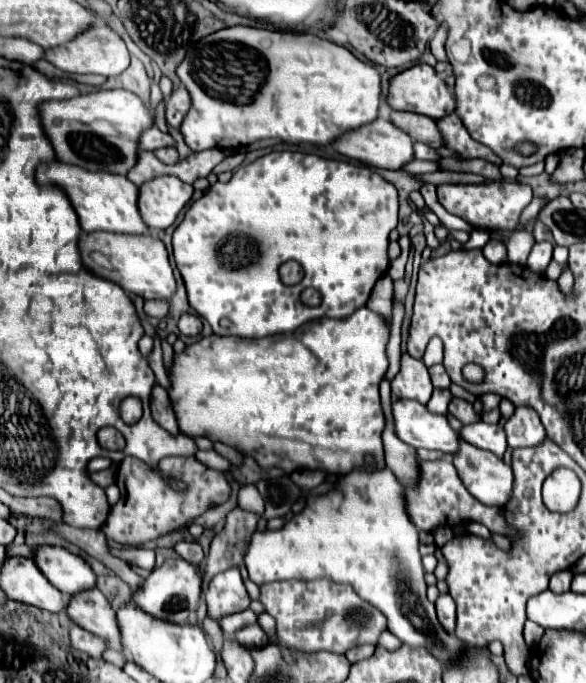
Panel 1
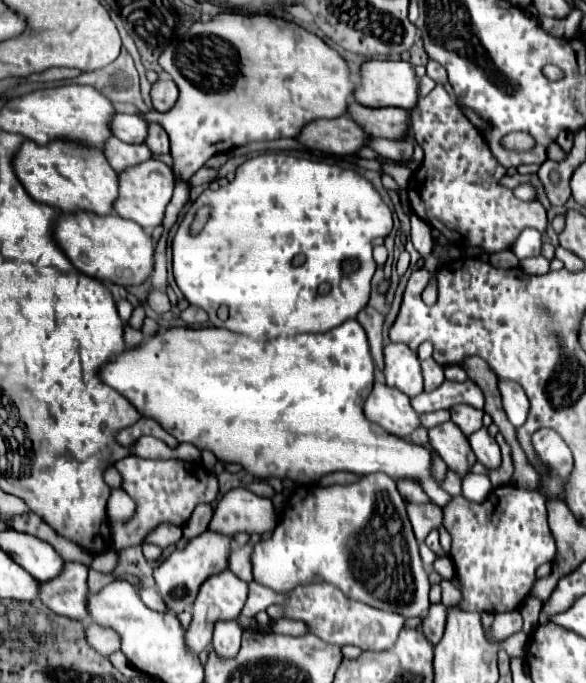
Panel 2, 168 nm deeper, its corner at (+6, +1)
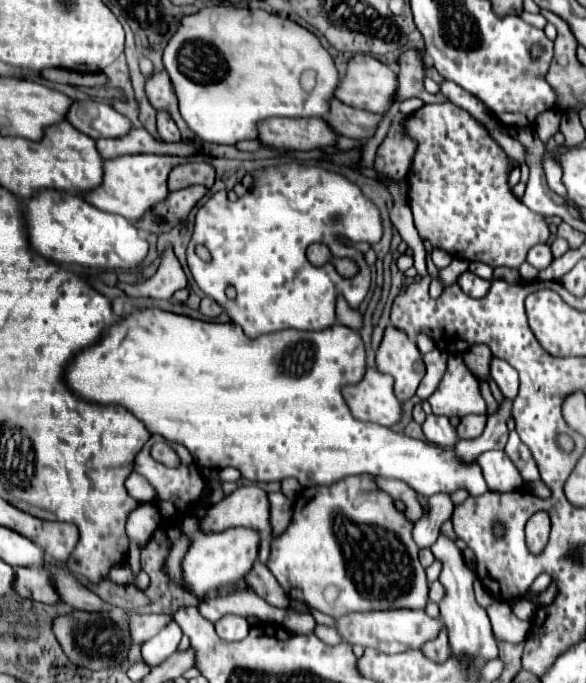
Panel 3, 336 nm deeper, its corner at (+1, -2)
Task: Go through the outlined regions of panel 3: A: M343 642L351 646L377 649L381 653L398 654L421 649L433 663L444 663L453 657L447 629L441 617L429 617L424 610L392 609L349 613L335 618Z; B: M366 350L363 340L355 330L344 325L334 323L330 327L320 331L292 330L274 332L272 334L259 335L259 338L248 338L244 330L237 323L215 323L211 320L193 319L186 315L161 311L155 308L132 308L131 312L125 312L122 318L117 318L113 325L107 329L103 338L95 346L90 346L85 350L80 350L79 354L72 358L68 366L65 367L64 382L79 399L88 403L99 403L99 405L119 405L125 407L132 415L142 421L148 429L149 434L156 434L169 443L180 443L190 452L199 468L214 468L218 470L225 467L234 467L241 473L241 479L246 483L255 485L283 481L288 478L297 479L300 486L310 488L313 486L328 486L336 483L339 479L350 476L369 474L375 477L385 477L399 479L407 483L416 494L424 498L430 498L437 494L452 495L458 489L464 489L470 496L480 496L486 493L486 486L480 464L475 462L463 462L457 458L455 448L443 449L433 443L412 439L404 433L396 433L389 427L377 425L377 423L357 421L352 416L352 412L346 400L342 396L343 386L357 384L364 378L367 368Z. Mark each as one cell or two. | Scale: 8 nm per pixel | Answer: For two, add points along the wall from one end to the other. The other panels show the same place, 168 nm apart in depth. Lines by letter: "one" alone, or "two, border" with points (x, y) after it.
A: two, border (444, 628), (438, 632), (435, 638), (429, 639), (421, 648)
B: one

